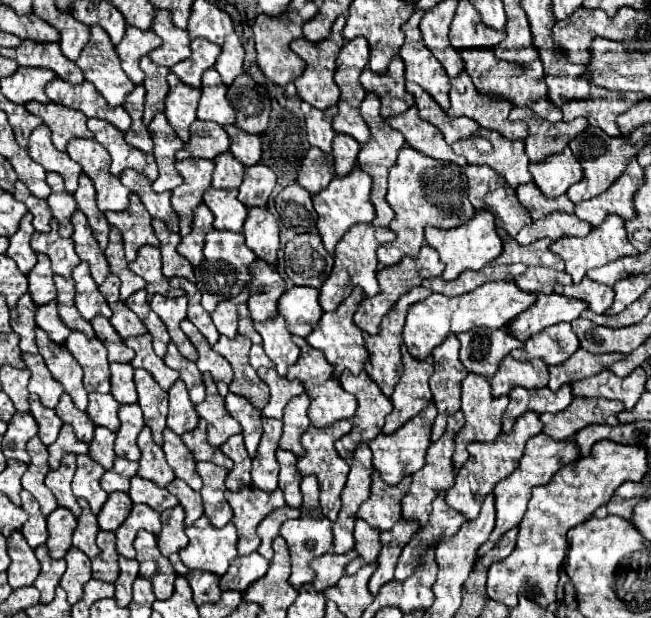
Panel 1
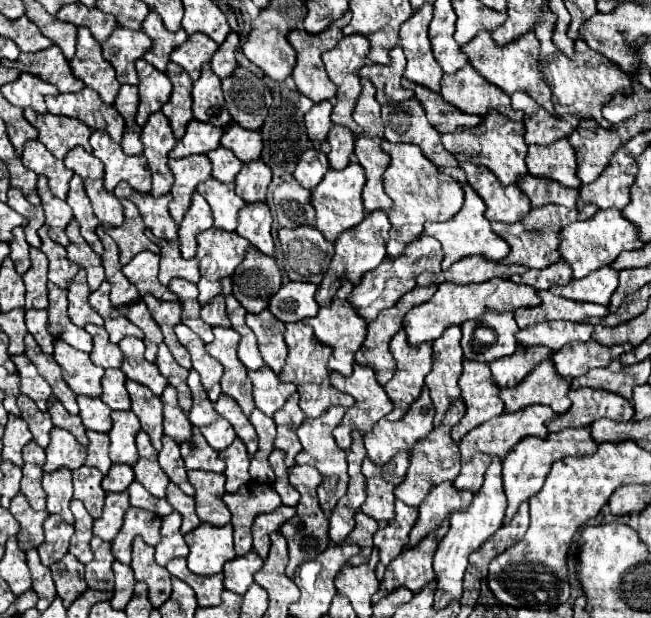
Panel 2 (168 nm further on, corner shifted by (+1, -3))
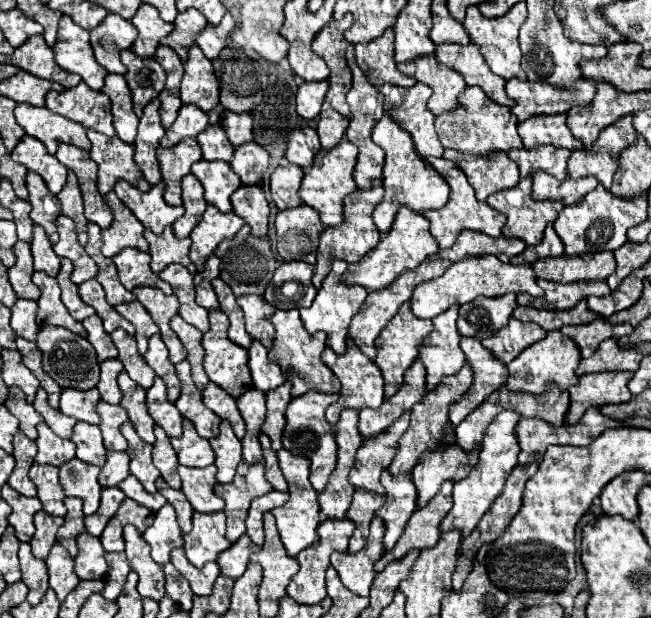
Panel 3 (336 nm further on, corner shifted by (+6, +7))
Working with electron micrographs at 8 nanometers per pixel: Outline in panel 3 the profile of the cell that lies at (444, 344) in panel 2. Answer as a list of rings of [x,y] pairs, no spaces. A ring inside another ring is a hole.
[[[458,306],[448,308],[436,316],[434,330],[420,342],[420,360],[426,366],[426,388],[432,390],[444,376],[452,376],[464,366],[464,352],[460,348],[460,332],[456,328]]]

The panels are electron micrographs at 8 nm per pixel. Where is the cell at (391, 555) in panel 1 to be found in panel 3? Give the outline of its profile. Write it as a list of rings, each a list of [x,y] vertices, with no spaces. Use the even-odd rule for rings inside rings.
[[[388,470],[382,474],[382,486],[386,488],[386,504],[376,512],[386,524],[386,536],[384,546],[386,550],[392,550],[400,534],[404,532],[404,526],[416,506],[416,486],[410,478],[410,474],[392,476]]]

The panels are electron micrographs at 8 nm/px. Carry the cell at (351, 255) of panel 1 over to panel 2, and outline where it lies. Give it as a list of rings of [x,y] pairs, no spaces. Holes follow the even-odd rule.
[[[373,212],[373,214],[367,214],[365,220],[359,226],[343,232],[337,238],[335,258],[331,262],[329,272],[323,276],[323,282],[319,284],[319,290],[315,294],[315,300],[321,308],[331,304],[333,296],[337,294],[337,290],[341,286],[341,280],[349,280],[353,286],[357,286],[365,272],[377,268],[385,260],[385,244],[387,244],[387,238],[389,238],[389,230],[391,230],[391,224],[387,220],[387,214],[385,212]]]

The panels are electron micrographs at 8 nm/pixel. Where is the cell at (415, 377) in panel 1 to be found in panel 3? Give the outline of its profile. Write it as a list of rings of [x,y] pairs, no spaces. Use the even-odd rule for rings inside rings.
[[[404,302],[404,304],[398,308],[396,316],[394,316],[394,318],[384,326],[384,330],[378,334],[378,338],[376,338],[376,342],[374,342],[378,354],[376,354],[374,362],[376,362],[376,364],[380,366],[380,370],[382,370],[382,376],[384,376],[384,382],[386,382],[386,386],[384,386],[386,396],[392,396],[392,394],[402,386],[402,380],[404,380],[402,374],[404,374],[404,370],[416,360],[416,356],[418,356],[418,344],[420,344],[422,338],[426,338],[430,332],[432,332],[432,320],[420,320],[420,318],[416,318],[416,316],[412,314],[412,310],[410,310],[410,302]]]

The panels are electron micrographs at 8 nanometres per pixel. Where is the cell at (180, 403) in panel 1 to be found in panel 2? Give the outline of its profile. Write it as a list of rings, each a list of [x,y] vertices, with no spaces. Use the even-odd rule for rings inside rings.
[[[167,386],[161,400],[163,400],[163,428],[165,428],[165,434],[171,436],[175,442],[189,440],[191,422],[177,402],[177,390]]]

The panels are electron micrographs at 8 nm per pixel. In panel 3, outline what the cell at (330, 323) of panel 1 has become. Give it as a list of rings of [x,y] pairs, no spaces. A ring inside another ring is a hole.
[[[334,260],[330,274],[324,278],[322,288],[316,294],[316,300],[310,308],[302,308],[300,310],[300,318],[304,322],[304,328],[308,332],[318,332],[324,330],[328,334],[328,346],[332,350],[336,350],[336,354],[344,354],[346,350],[346,334],[348,334],[348,326],[352,316],[360,310],[360,306],[364,304],[368,292],[362,286],[348,286],[346,282],[342,282],[342,274],[348,268],[348,264],[344,260]]]

